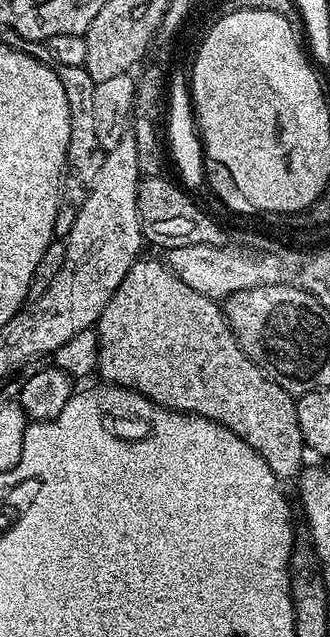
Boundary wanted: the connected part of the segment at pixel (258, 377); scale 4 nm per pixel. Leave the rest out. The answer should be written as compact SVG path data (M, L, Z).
M146 257L136 260L130 271L126 271L126 279L118 283L118 291L114 291L94 326L100 348L96 360L99 380L109 385L121 385L123 389L135 389L164 409L197 413L200 417L217 421L222 427L234 431L238 439L250 443L250 447L266 459L277 481L287 483L291 477L299 478L306 465L306 446L298 427L296 397L278 387L278 383L274 383L244 354L238 339L234 339L223 308L213 298L198 295L194 287L186 287L186 283L182 283L163 260Z

